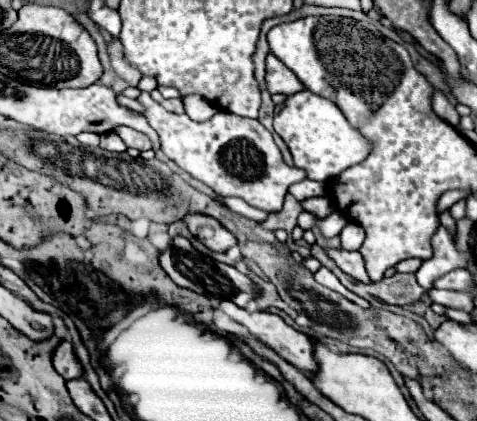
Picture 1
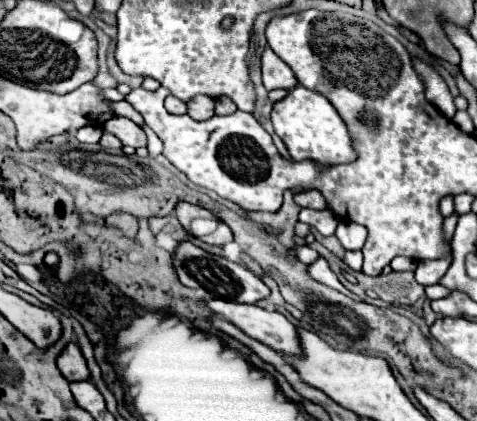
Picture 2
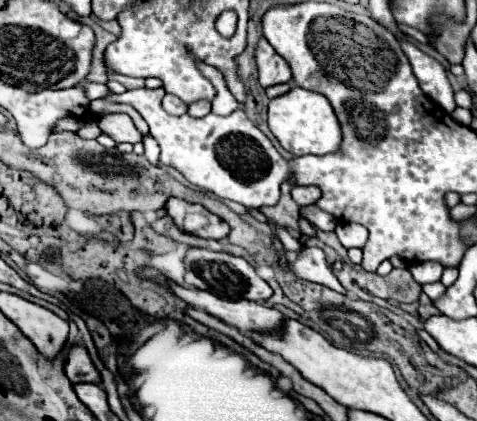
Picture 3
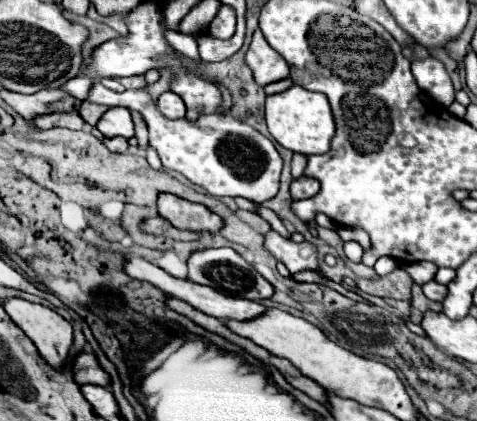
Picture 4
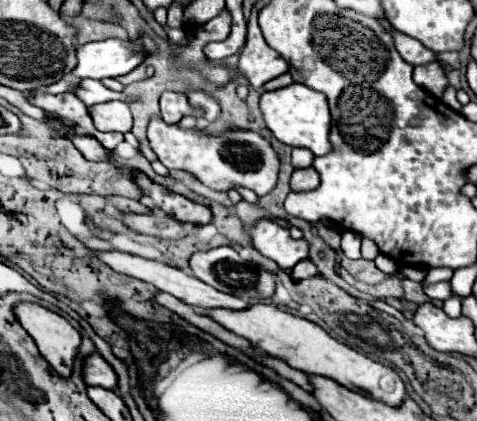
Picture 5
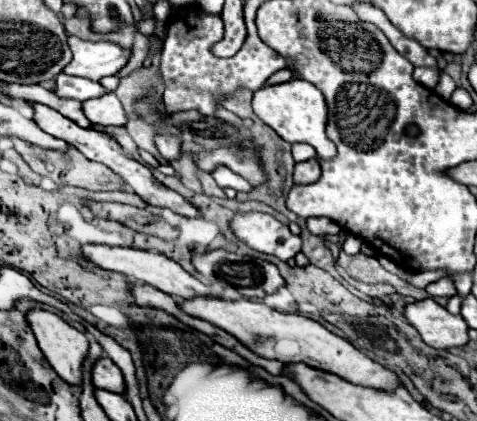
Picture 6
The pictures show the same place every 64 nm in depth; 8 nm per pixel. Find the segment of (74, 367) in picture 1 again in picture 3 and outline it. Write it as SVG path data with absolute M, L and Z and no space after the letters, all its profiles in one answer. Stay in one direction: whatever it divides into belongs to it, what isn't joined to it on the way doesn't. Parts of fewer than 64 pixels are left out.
M72 346L70 348L64 370L66 370L68 378L72 380L72 384L78 384L78 382L100 384L102 382L100 372L96 370L96 366L94 366L94 362L92 362L92 358L84 346Z

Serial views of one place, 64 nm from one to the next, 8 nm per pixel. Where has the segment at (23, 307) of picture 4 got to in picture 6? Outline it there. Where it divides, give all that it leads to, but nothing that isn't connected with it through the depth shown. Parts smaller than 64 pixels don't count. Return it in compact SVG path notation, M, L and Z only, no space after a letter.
M30 310L26 314L26 320L34 330L34 336L38 340L38 346L40 346L42 354L46 356L50 366L56 370L56 374L60 378L64 378L68 384L80 386L82 384L82 366L84 366L86 354L90 350L90 344L88 344L86 336L82 332L78 332L76 328L72 328L60 316L52 314L52 312L46 312L46 310Z

